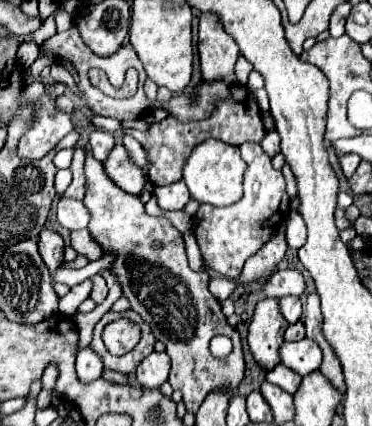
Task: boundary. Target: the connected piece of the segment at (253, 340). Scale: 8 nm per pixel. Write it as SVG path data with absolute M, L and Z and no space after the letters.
M265 298L257 304L247 340L253 358L265 370L273 368L273 364L279 364L277 348L283 344L283 334L287 326L289 324L281 314L277 298Z

